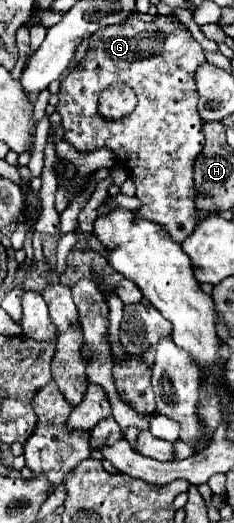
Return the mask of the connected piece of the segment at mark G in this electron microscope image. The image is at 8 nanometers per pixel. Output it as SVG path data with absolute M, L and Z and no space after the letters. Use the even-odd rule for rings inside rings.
M130 16L126 22L118 26L108 26L96 32L90 38L90 50L86 58L72 70L60 86L56 112L62 116L64 126L64 140L70 142L78 152L92 152L96 148L112 148L120 166L128 170L136 184L136 196L142 200L142 208L138 210L140 216L164 226L172 240L182 242L192 234L196 228L196 206L194 206L194 180L192 180L192 166L196 156L204 146L202 134L202 118L198 116L198 94L194 84L196 68L206 62L204 50L192 38L192 34L176 22L172 16L154 16L154 22L144 22L136 16ZM112 82L128 84L136 96L138 106L130 116L122 120L104 120L98 110L98 96L102 88L110 86Z

